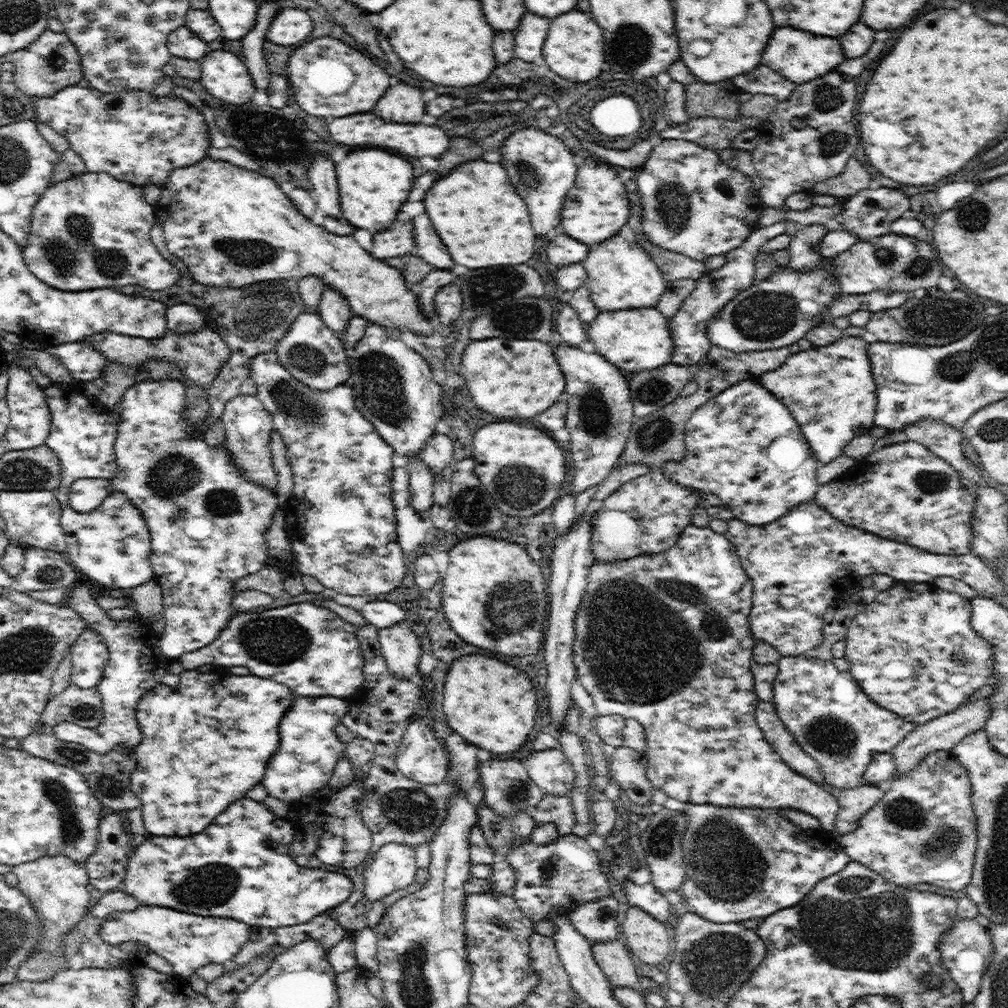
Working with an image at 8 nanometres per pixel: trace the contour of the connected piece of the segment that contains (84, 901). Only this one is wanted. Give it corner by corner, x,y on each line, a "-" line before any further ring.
64,855
42,857
12,868
17,874
19,889
29,898
41,918
44,933
31,955
20,965
17,978
21,981
50,980
58,971
68,968
63,951
63,938
90,909
90,881
83,864
76,864

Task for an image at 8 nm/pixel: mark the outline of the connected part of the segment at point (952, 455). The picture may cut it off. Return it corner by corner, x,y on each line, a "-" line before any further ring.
922,419
916,425
906,429
891,431
875,442
875,449
894,442
912,440
931,450
936,456
951,464
962,478
982,482
982,473
963,451
965,440
963,433
940,421

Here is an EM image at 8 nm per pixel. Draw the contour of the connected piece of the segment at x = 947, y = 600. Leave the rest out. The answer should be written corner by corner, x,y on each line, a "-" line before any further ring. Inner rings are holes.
896,581
892,588
878,591
874,602
864,606
852,620
845,638
845,660
850,664
848,671
853,675
859,688
867,694
867,697
870,698
871,701
874,701
877,705
885,709
891,710
900,716
900,718
906,720
906,722
912,722
915,726
926,724
926,722
932,721
939,716
951,713
960,705
967,703
968,699
970,699
981,686
984,686
986,681
994,676
993,668
996,666
996,659
994,659
994,653
992,653
992,646
983,638
980,638
979,635
976,634
976,631
972,629
971,616
971,600
960,594
939,588
937,582
928,581
917,584
915,582

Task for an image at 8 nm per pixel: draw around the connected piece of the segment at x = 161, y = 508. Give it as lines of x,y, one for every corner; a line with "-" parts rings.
152,379
143,380
134,384
126,390
120,402
112,410
117,417
117,437
115,440
114,452
116,455
118,474
111,479
114,491
123,492
136,508
142,513
146,524
148,525
151,538
151,567
154,571
154,577
160,584
162,590
163,606
162,618
166,619
164,633
160,636
159,645
162,653
168,660
179,659
182,654
194,652
203,646
208,646
214,642
222,633
222,630
228,626
228,622
238,614
232,607
234,596
234,582
237,578
248,576
258,572
267,562
267,544
265,541
265,532
272,524
275,510
280,508
277,502
277,494
274,489
269,489
257,482
250,481
249,478
237,468
229,450
222,444
220,447
211,448
202,437
193,437
195,429
194,423
189,423
184,416
184,407
186,404
186,388
184,383
176,379

